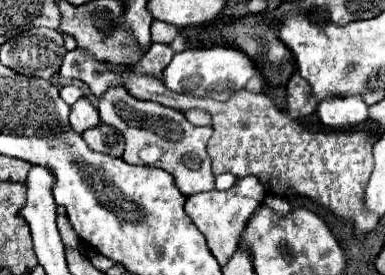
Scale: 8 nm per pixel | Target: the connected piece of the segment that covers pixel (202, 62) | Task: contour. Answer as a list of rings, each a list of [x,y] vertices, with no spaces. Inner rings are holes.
[[[223,46],[187,48],[183,52],[177,52],[171,64],[163,70],[163,82],[169,90],[177,94],[195,98],[213,98],[225,102],[233,92],[241,90],[253,74],[255,74],[255,64],[235,48],[223,48]]]

